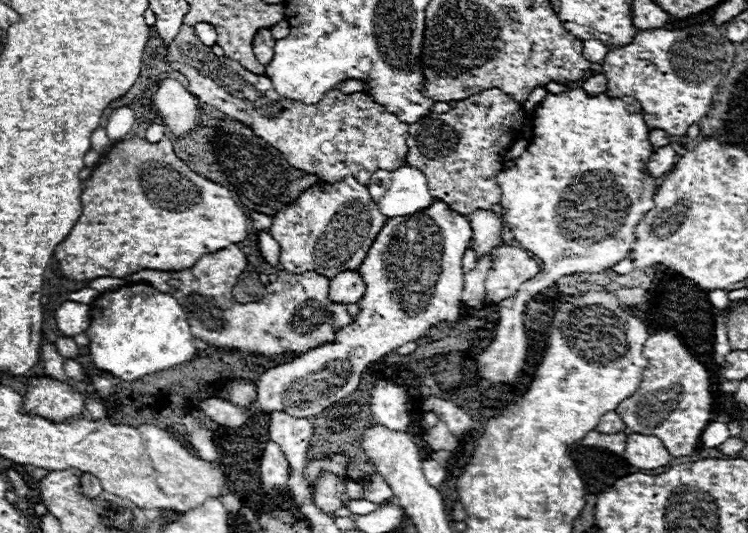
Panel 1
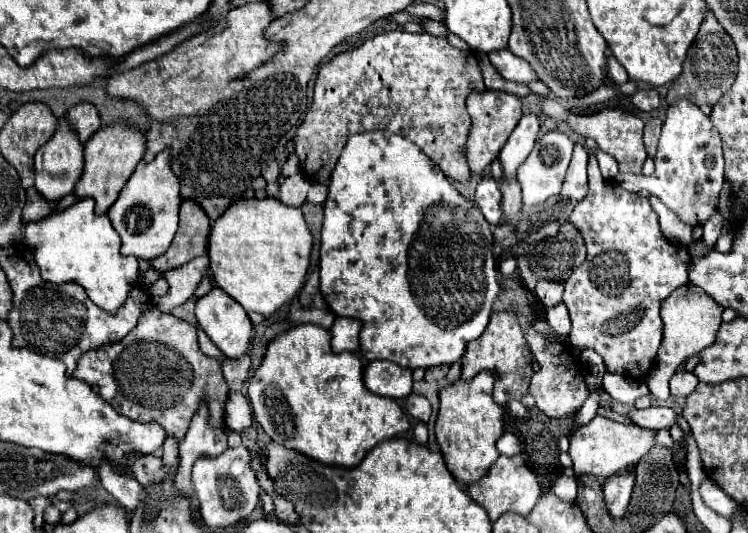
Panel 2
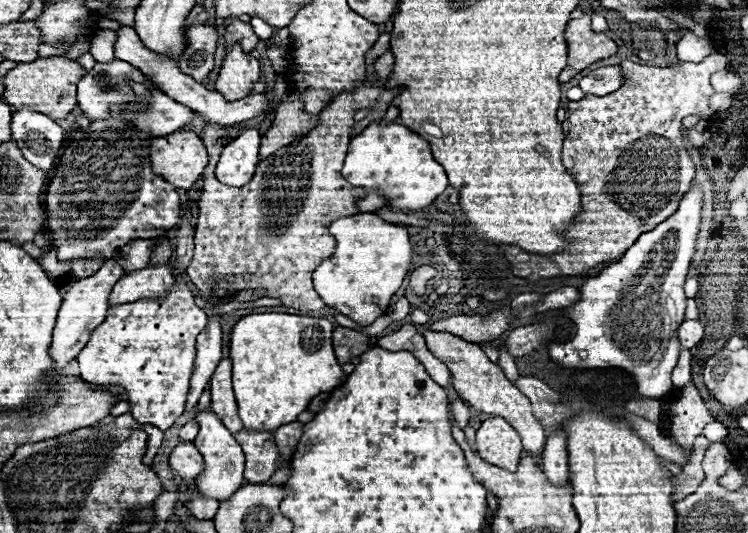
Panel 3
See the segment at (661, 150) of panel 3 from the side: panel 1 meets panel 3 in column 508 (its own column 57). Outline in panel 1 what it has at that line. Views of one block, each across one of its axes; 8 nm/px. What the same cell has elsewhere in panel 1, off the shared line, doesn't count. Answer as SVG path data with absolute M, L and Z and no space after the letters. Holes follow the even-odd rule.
M132 136L116 142L106 152L82 188L84 212L78 226L54 250L60 272L68 280L90 282L100 276L122 278L136 270L184 270L194 266L202 254L218 252L228 244L238 244L248 236L248 218L232 200L230 190L202 178L190 170L172 150L168 138L150 144L144 138Z

